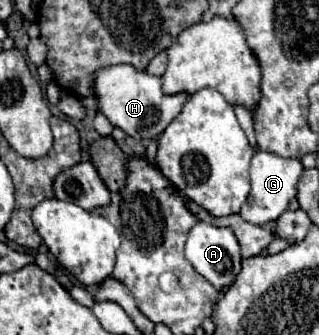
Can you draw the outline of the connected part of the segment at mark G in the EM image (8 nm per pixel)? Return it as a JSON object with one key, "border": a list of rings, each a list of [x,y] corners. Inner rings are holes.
{"border":[[[257,151],[253,155],[251,161],[251,195],[247,199],[247,203],[241,207],[241,217],[253,225],[263,225],[269,221],[275,221],[287,207],[289,201],[297,195],[297,183],[303,175],[303,163],[301,159],[293,159],[293,157],[281,157],[275,153],[267,153],[267,151]]]}

